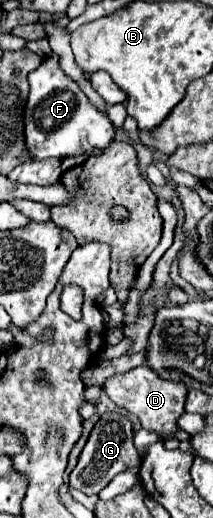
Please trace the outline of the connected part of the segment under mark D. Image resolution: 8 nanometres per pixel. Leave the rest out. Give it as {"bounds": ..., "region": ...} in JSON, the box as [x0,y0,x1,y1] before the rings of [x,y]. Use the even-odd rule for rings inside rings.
{"bounds":[103,366,187,440],"region":[[[139,366],[129,370],[127,374],[109,378],[103,384],[103,388],[119,408],[125,408],[127,412],[135,414],[141,420],[143,428],[159,432],[165,440],[173,438],[173,432],[177,430],[177,418],[183,414],[185,396],[187,396],[187,388],[183,384],[157,378],[157,374],[149,366]]]}

